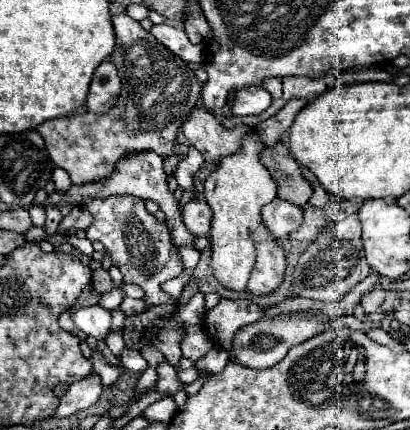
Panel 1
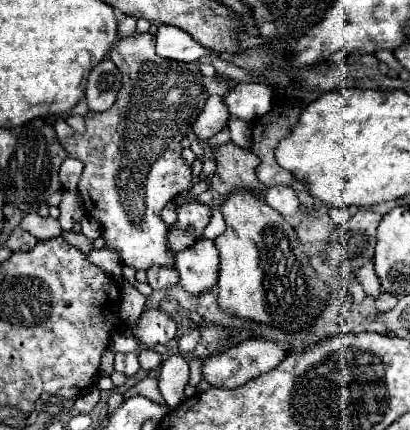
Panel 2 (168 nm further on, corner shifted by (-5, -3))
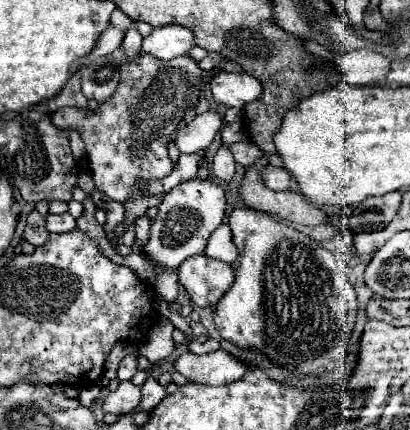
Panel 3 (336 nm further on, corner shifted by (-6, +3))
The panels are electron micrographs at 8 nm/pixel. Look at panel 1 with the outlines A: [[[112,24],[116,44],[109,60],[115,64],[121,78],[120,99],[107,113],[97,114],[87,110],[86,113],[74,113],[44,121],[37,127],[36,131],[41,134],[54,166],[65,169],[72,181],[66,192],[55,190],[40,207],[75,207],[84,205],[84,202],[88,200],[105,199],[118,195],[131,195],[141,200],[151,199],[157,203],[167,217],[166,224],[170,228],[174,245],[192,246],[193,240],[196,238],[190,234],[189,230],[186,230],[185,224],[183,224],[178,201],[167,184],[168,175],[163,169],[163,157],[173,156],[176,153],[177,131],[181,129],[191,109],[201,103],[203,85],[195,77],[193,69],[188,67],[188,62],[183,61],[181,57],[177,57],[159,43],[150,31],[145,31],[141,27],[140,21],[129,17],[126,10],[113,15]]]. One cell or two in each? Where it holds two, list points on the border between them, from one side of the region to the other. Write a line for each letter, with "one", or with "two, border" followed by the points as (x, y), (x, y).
A: two, border (162, 157), (151, 149), (127, 151), (105, 177), (72, 184)

